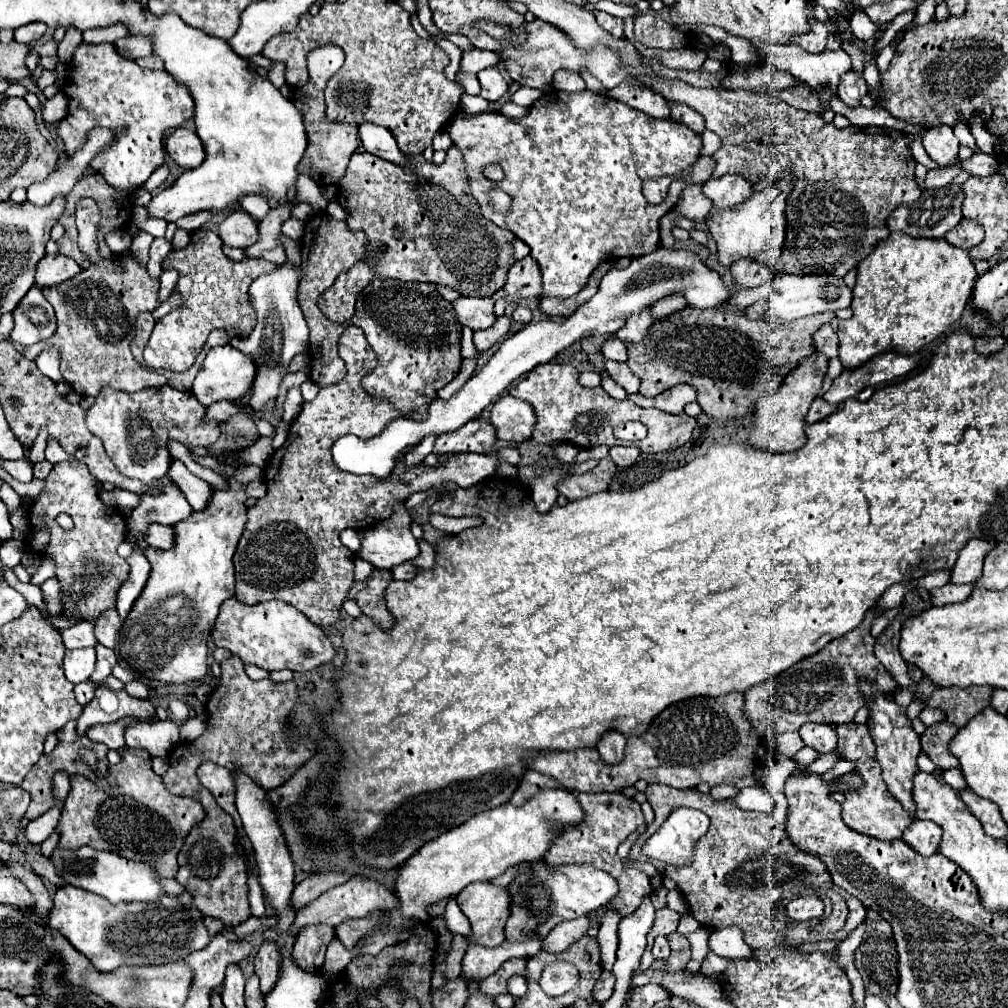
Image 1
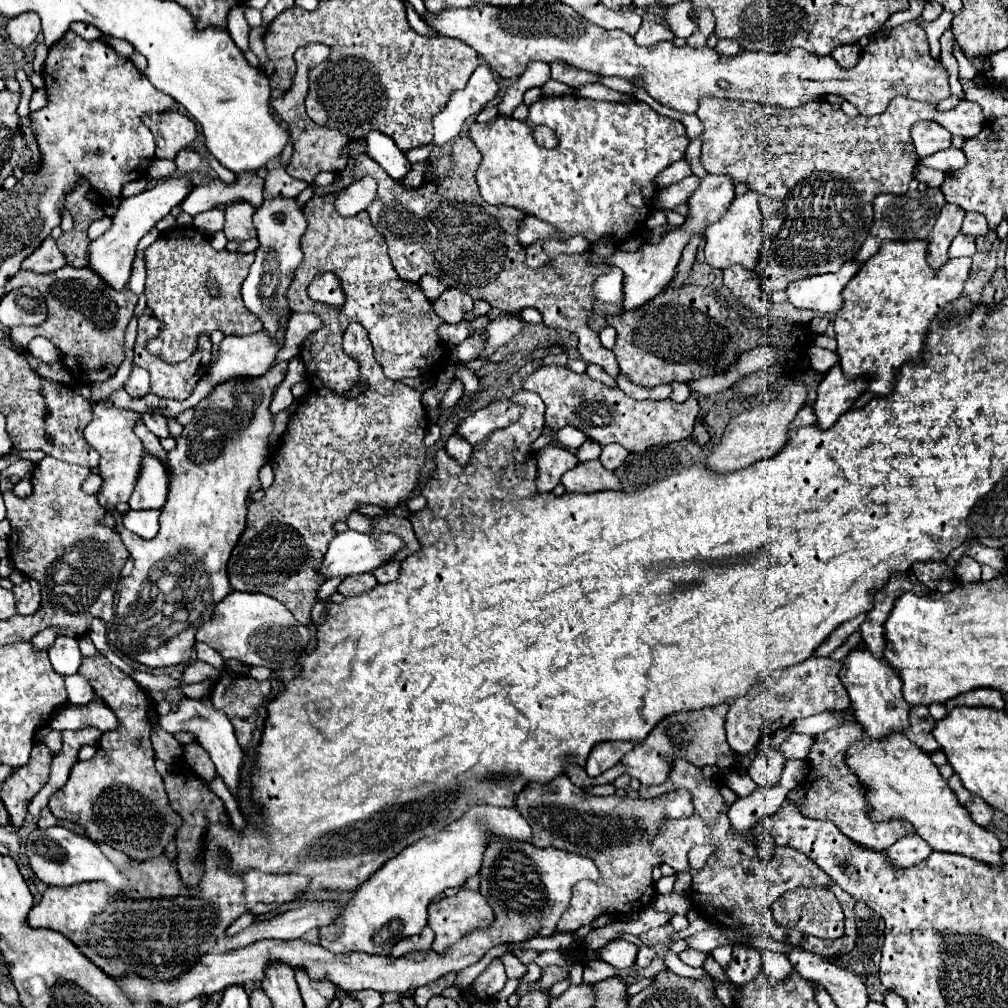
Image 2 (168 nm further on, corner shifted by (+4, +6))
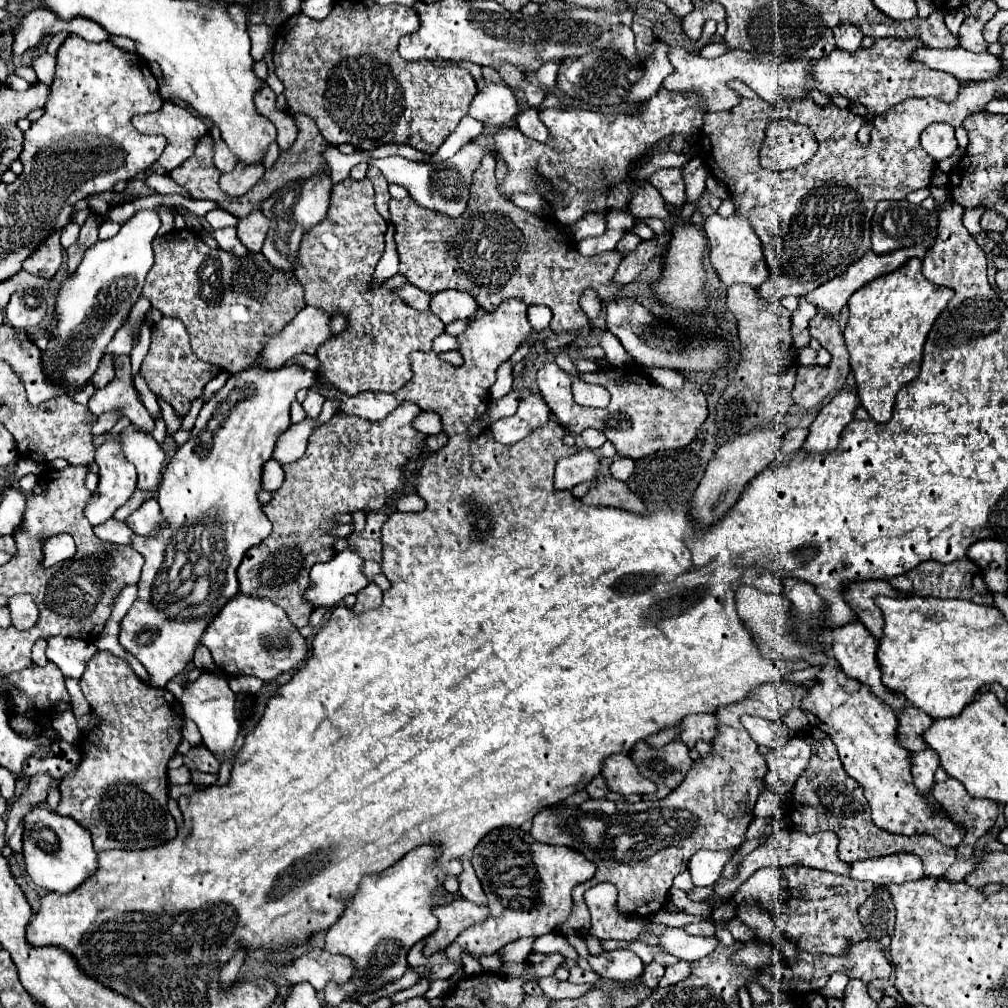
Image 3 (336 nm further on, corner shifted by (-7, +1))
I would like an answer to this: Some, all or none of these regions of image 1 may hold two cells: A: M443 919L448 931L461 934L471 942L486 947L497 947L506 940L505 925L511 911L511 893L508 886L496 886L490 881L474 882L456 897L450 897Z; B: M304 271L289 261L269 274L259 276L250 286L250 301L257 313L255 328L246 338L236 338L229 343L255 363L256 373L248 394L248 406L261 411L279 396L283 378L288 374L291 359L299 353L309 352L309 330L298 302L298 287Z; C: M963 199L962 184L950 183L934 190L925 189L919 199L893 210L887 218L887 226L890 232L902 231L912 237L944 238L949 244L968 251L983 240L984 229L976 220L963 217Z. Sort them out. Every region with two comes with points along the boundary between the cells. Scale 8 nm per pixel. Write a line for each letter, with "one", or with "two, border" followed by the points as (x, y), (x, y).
A: two, border (455, 897), (454, 899), (460, 911), (470, 924), (470, 939)
B: one
C: two, border (963, 217), (953, 228), (944, 237)

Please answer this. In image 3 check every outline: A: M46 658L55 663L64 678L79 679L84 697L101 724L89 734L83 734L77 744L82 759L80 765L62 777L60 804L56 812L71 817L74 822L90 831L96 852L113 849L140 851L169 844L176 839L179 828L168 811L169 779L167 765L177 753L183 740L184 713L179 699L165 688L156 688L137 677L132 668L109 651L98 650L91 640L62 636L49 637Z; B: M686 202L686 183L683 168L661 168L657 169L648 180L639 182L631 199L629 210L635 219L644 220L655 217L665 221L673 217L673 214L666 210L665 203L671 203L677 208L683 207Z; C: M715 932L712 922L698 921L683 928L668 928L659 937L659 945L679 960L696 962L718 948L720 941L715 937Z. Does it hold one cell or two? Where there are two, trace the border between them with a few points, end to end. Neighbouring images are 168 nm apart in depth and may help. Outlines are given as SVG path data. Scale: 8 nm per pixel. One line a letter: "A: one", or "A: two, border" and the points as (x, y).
A: two, border (99, 650), (87, 661), (79, 679)
B: two, border (646, 180), (658, 191), (665, 202)
C: two, border (683, 927), (686, 932), (692, 935), (714, 936)

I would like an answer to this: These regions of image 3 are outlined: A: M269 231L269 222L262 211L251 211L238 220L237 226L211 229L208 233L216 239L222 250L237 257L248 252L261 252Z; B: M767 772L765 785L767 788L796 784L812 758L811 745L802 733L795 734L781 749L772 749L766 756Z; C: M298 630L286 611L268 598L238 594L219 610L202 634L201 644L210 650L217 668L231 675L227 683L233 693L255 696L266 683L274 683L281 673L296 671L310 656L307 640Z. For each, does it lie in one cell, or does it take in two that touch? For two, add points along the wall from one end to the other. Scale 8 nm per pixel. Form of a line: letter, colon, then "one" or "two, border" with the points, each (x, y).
A: two, border (237, 226), (237, 238), (249, 251)
B: one
C: two, border (231, 676), (251, 674), (258, 676), (265, 683)

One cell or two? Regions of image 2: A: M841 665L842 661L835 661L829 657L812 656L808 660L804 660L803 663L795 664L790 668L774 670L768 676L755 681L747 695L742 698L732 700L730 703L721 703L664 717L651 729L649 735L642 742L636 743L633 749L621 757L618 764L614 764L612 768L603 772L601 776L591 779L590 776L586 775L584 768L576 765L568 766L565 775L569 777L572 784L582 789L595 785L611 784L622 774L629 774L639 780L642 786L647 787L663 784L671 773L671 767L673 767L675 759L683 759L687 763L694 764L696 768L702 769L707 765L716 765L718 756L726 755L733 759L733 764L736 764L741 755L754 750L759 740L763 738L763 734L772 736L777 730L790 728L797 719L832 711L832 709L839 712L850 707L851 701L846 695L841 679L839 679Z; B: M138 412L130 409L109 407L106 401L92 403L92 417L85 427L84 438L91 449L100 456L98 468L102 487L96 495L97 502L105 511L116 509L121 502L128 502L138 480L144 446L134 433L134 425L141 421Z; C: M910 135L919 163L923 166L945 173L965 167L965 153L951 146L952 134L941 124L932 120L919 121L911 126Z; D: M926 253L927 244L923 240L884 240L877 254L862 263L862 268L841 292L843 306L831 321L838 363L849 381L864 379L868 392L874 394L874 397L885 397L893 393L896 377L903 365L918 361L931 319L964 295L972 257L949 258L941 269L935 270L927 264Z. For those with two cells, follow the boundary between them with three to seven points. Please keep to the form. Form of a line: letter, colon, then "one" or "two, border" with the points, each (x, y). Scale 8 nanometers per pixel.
A: two, border (729, 703), (723, 725), (725, 738), (729, 746), (740, 756)
B: one
C: two, border (951, 146), (935, 151), (919, 160)
D: one

